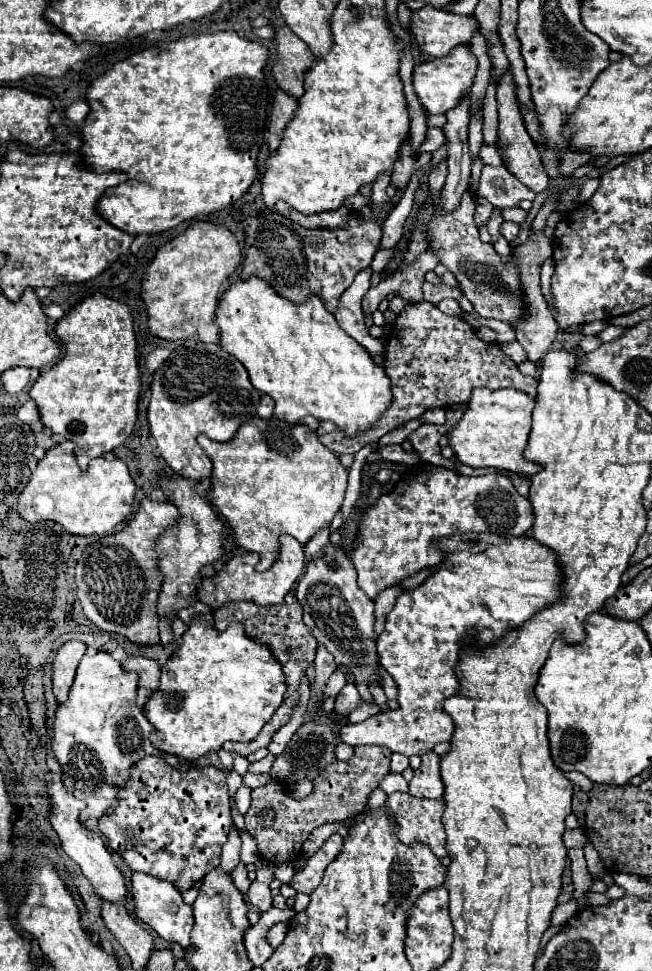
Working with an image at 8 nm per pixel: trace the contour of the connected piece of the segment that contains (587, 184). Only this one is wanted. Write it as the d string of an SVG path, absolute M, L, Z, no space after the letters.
M590 178L587 179L581 186L580 186L580 193L579 197L576 201L579 204L586 203L592 195L596 192L600 185L600 178Z

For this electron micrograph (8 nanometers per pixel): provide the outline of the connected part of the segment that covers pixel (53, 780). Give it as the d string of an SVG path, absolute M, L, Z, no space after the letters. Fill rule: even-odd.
M47 773L47 785L49 785L49 795L53 799L51 823L53 823L53 829L57 831L59 839L61 839L61 845L63 845L65 853L75 863L79 863L83 875L91 881L95 893L103 901L109 901L109 903L121 903L121 901L125 901L125 897L127 897L127 883L125 883L123 873L115 867L107 843L97 833L85 829L81 825L81 821L79 821L79 813L83 809L83 803L79 799L71 797L71 793L67 793L67 789L65 789L65 785L63 785L63 781L61 781L61 777L57 773Z

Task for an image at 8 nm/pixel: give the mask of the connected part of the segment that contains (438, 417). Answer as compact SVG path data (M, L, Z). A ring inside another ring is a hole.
M431 409L431 411L425 411L421 415L421 419L425 423L445 423L447 417L445 417L445 409Z

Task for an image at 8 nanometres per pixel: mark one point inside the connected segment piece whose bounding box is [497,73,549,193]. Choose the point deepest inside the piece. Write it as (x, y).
(520, 155)

